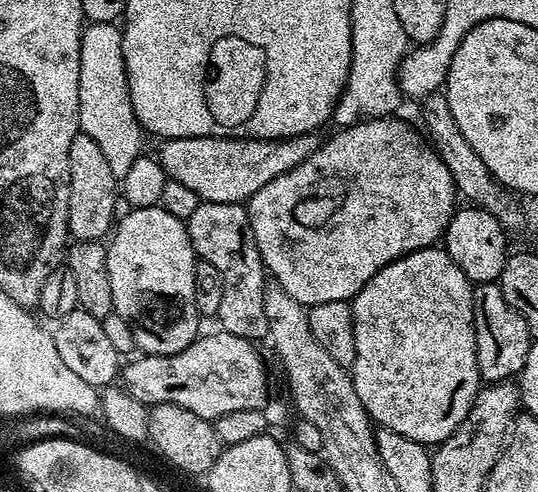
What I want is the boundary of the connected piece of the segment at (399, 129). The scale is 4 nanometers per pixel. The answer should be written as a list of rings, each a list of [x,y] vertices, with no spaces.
[[[399,118],[360,120],[358,124],[340,127],[336,131],[336,136],[331,136],[328,140],[324,139],[316,152],[309,154],[309,158],[305,158],[305,162],[293,166],[293,170],[281,174],[279,178],[273,178],[273,182],[261,186],[261,190],[257,190],[257,194],[253,194],[251,199],[246,201],[247,224],[251,227],[255,248],[259,251],[264,266],[271,271],[270,279],[279,284],[281,290],[289,294],[289,298],[297,298],[297,302],[301,302],[304,306],[342,300],[350,302],[365,286],[365,282],[369,282],[369,278],[373,278],[373,274],[377,274],[385,266],[389,266],[402,256],[408,256],[411,252],[438,245],[442,241],[443,233],[446,232],[451,217],[457,211],[457,203],[455,204],[457,193],[453,174],[449,174],[449,166],[441,162],[434,148],[424,141],[423,145],[419,141],[418,134],[405,121],[397,119]]]

